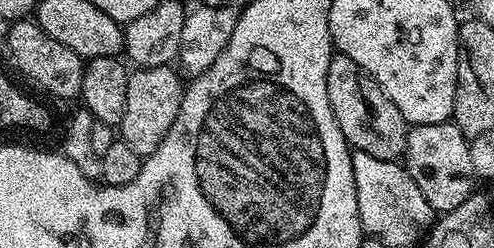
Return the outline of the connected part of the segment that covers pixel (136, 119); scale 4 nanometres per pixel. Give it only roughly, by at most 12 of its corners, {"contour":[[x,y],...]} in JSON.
{"contour":[[172,65],[127,80],[119,138],[143,156],[179,116],[183,81]]}

